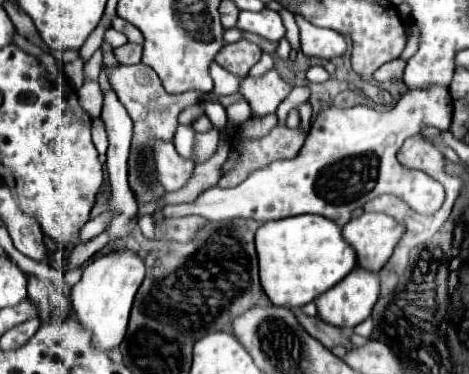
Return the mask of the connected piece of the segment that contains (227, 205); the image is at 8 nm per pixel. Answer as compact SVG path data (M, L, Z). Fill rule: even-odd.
M426 87L424 91L408 89L400 97L400 101L392 109L386 109L386 111L376 111L366 105L350 107L350 109L328 105L312 121L312 129L308 133L308 139L304 141L304 147L300 149L300 153L294 159L274 161L268 167L254 171L238 187L232 187L232 189L210 187L210 191L206 189L192 203L166 205L164 213L168 217L202 215L208 221L224 221L224 219L242 217L242 219L256 219L260 223L266 223L272 219L284 219L284 217L300 215L300 213L314 213L314 215L322 215L330 221L336 221L338 227L344 227L350 221L352 211L356 211L358 207L364 207L366 201L370 201L378 195L384 195L384 193L392 193L392 195L400 197L404 203L408 203L416 213L432 215L440 209L440 205L444 201L442 185L422 171L404 169L398 163L396 153L402 147L404 139L418 135L424 127L436 127L440 131L446 131L450 127L450 117L452 117L452 99L450 99L448 91L444 91L444 87Z

